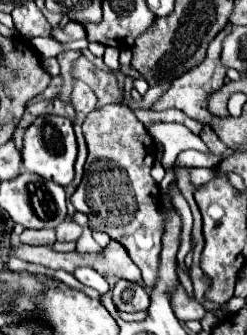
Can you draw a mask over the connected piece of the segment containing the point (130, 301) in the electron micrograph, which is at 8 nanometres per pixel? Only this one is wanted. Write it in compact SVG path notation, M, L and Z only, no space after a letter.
M120 280L114 286L112 300L116 308L122 312L140 312L140 310L146 310L150 304L150 296L146 288L140 286L138 282L128 282L128 280Z

